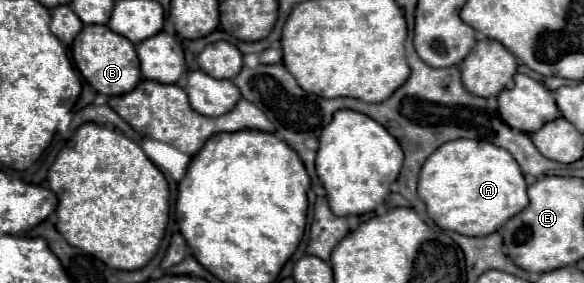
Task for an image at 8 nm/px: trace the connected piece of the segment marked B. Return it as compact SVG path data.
M85 25L72 44L72 58L80 70L80 74L94 86L100 94L120 96L132 92L140 82L140 62L136 56L136 48L124 36L112 32L107 25Z

